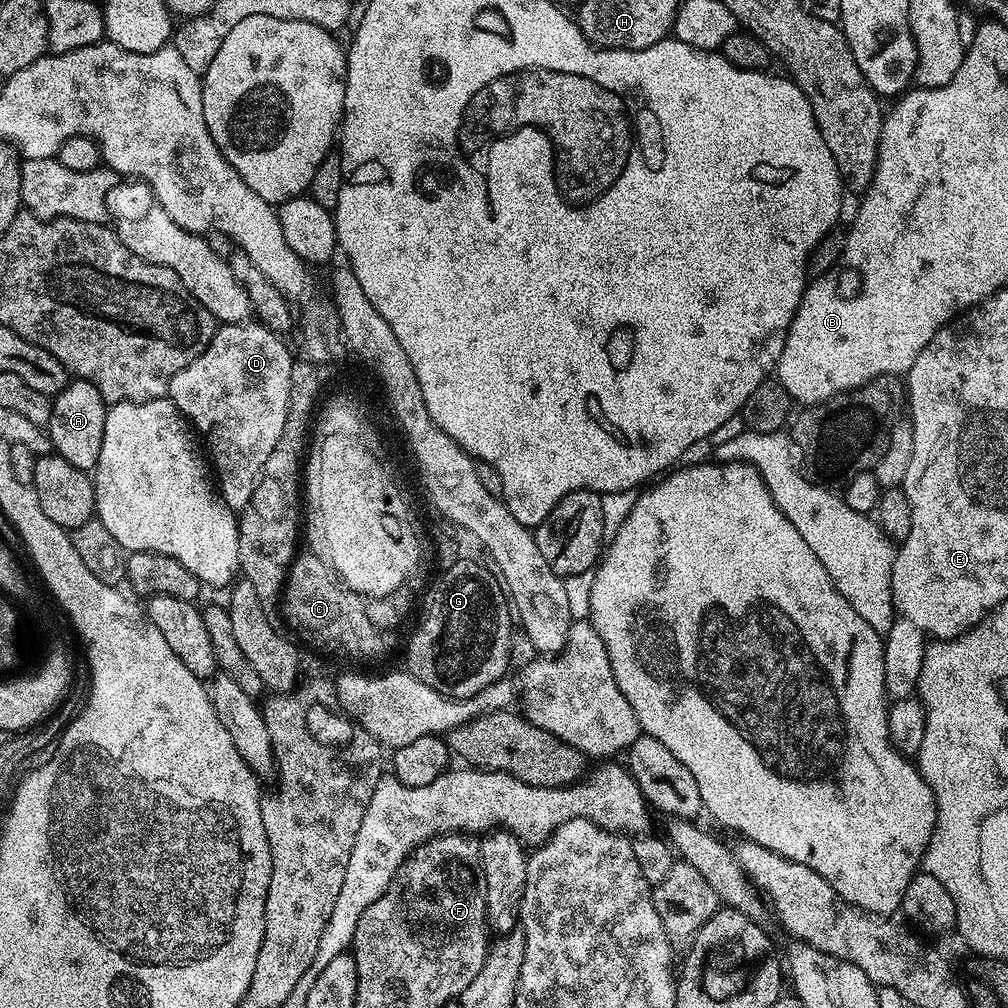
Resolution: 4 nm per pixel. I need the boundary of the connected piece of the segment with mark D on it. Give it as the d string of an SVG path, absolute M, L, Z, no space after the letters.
M259 322L221 323L206 350L168 380L167 399L198 433L206 452L208 447L219 494L237 514L250 502L262 466L286 426L294 356L280 340Z

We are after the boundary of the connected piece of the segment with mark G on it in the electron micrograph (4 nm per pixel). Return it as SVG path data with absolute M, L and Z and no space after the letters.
M461 558L454 566L441 571L428 601L424 604L420 625L413 630L412 637L408 640L407 671L426 682L426 686L453 700L470 698L478 694L478 690L486 690L486 686L505 679L507 672L504 671L507 670L508 659L512 656L514 616L510 611L510 600L493 569L488 568L483 568L467 558Z

